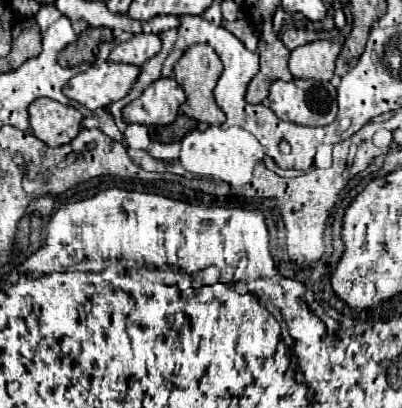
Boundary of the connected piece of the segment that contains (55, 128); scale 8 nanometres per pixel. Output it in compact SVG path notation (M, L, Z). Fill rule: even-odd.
M39 98L31 104L29 118L31 132L47 146L55 148L69 144L79 134L83 114L69 104L61 104L51 98Z

